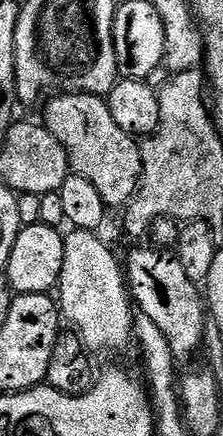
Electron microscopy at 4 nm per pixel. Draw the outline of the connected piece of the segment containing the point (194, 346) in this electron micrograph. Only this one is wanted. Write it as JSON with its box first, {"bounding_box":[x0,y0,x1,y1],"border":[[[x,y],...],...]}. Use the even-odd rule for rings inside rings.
{"bounding_box":[125,248,207,361],"border":[[[137,248],[130,252],[125,258],[125,273],[127,287],[130,297],[136,304],[138,311],[150,316],[151,322],[159,327],[167,337],[167,342],[171,343],[171,350],[178,361],[186,361],[185,358],[193,355],[201,346],[205,334],[205,316],[207,320],[207,310],[198,283],[193,282],[184,271],[176,253],[172,251],[163,252],[151,248]]]}

